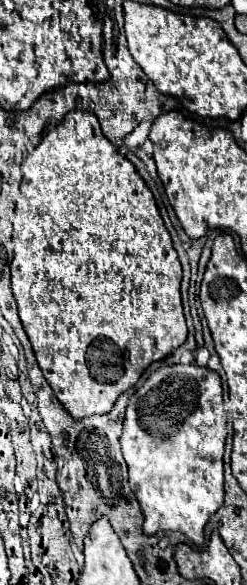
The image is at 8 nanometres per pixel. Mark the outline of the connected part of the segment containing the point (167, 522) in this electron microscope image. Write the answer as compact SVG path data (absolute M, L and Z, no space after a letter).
M198 364L162 366L130 396L124 432L120 438L122 454L128 464L128 482L144 512L144 532L182 532L196 546L204 544L204 526L224 502L224 444L228 414L222 398L222 380L218 372Z

